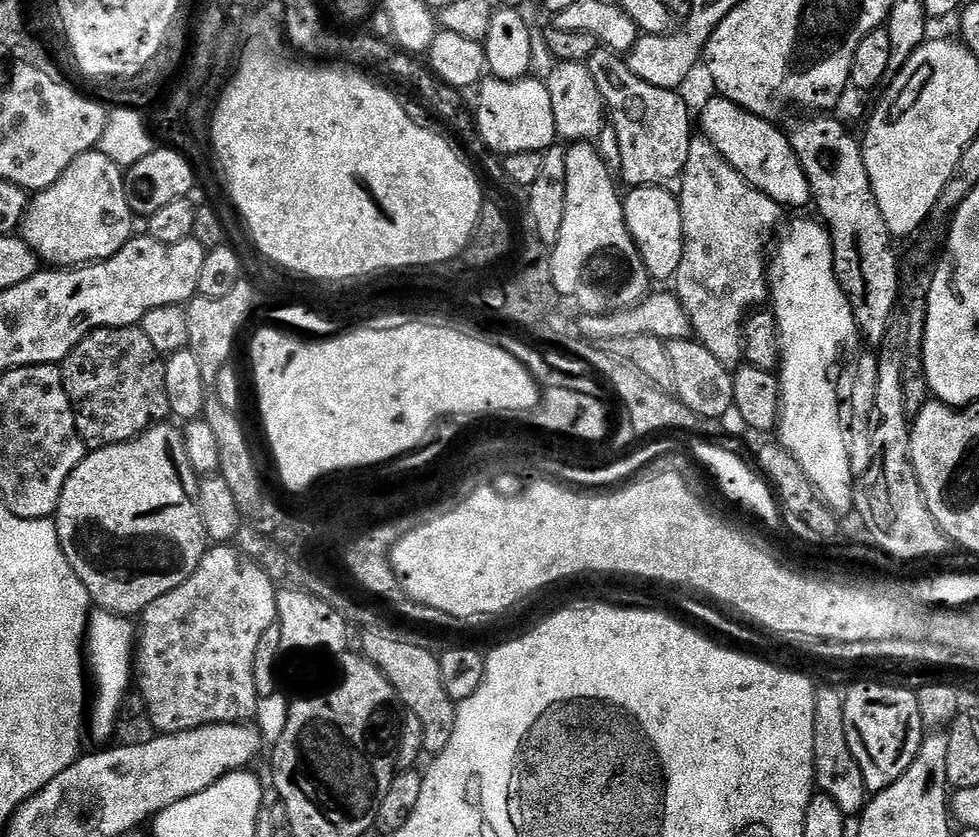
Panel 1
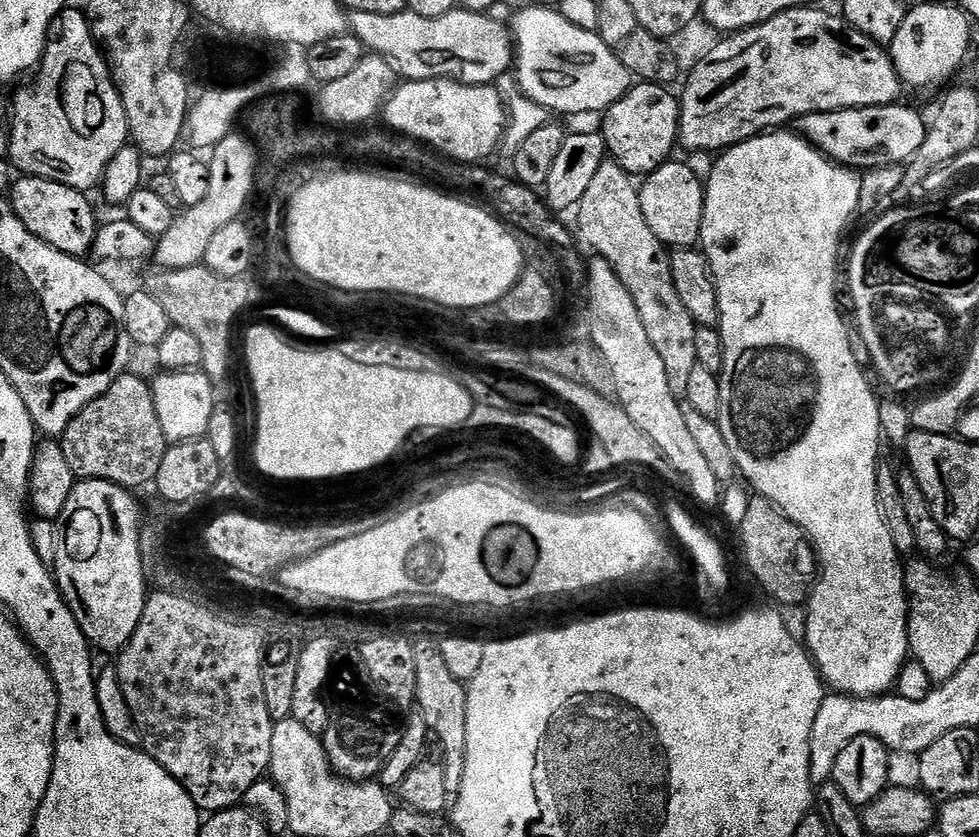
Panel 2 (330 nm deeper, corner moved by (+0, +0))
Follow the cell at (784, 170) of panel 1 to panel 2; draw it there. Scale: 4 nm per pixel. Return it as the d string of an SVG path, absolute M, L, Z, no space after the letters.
M904 102L869 108L847 108L833 112L811 112L799 117L799 135L810 141L823 156L853 170L875 170L904 166L926 141L929 125Z

